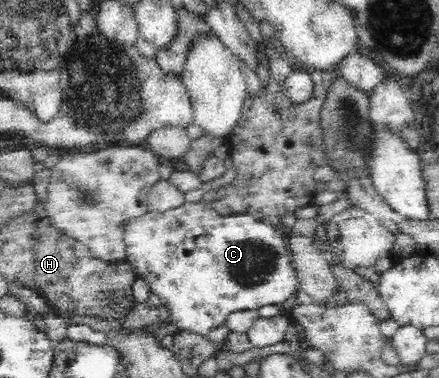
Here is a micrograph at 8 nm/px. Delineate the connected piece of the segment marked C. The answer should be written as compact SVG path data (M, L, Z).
M203 200L198 202L185 201L185 205L181 206L181 208L177 208L177 210L169 210L169 212L165 212L165 214L149 212L145 214L145 218L137 218L132 225L128 226L128 229L125 231L127 252L125 262L133 266L137 277L143 278L151 292L161 299L161 304L169 309L169 313L171 313L170 322L173 323L173 326L177 327L178 330L206 336L212 328L224 325L230 314L239 311L256 311L257 308L267 306L267 304L288 305L292 300L295 300L297 292L303 291L303 289L301 289L300 272L297 271L296 264L293 262L292 252L283 239L284 236L281 232L264 220L257 220L253 216L247 214L235 214L229 217L221 217L212 208L210 203Z

